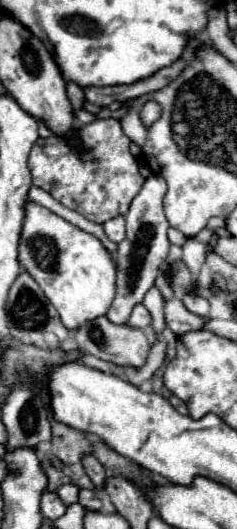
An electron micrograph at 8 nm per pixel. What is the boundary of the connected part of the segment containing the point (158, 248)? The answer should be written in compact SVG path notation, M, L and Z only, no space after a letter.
M152 174L146 178L140 194L132 200L130 212L126 214L126 238L118 244L114 260L116 260L116 296L106 312L106 318L114 324L126 324L130 310L144 300L144 294L154 286L160 264L168 256L170 242L166 238L168 220L162 210L162 200L166 194L166 180L162 176Z

